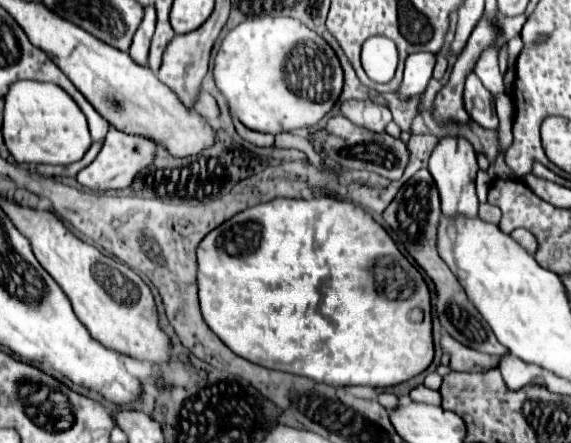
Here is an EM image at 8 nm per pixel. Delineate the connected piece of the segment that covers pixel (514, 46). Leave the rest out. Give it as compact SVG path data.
M516 36L516 38L512 38L510 42L507 43L508 48L508 69L512 70L514 68L514 64L516 64L516 58L520 56L520 50L524 48L524 42L520 40L520 36Z

